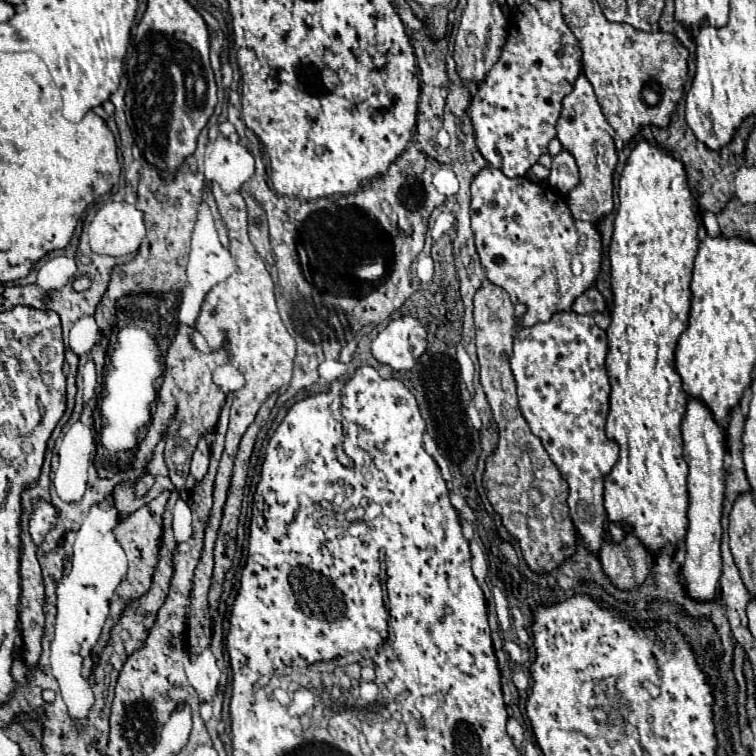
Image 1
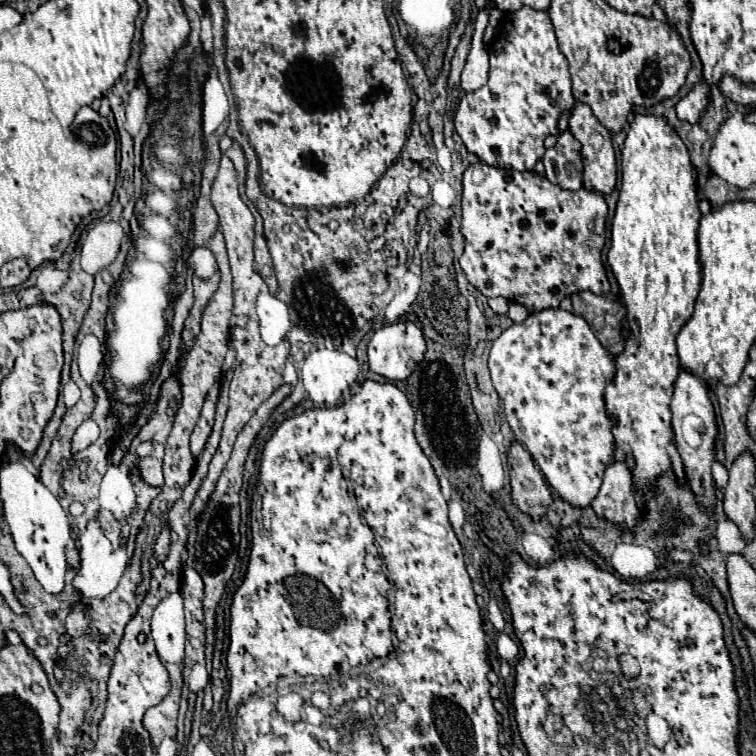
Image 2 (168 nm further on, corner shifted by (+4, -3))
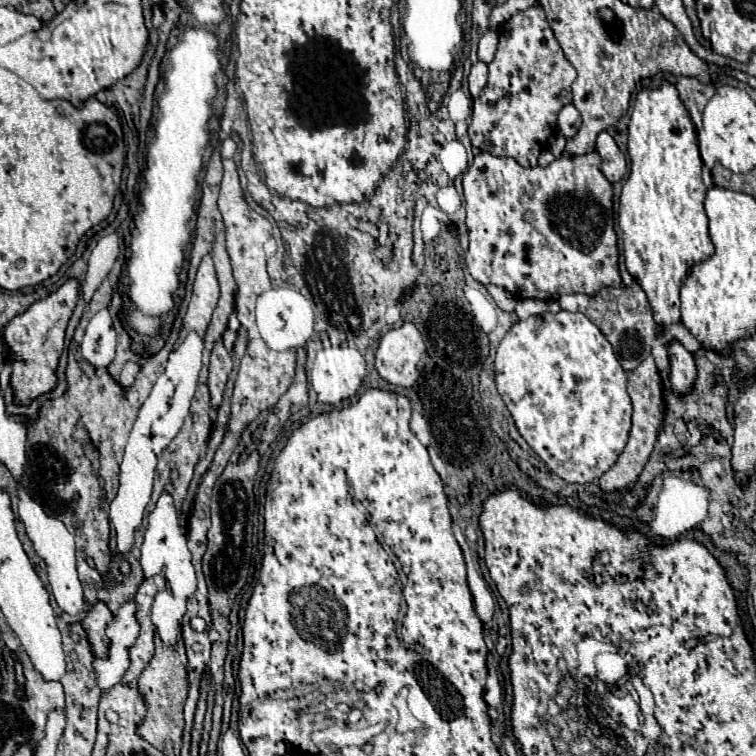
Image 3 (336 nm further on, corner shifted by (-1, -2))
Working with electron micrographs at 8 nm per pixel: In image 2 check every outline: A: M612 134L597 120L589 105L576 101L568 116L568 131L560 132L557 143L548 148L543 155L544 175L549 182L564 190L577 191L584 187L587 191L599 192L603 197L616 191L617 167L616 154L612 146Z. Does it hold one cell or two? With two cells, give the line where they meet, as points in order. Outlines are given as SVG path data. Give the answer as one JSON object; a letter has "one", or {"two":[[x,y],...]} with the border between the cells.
{"A":{"two":[[569,131],[579,143],[583,186]]}}

